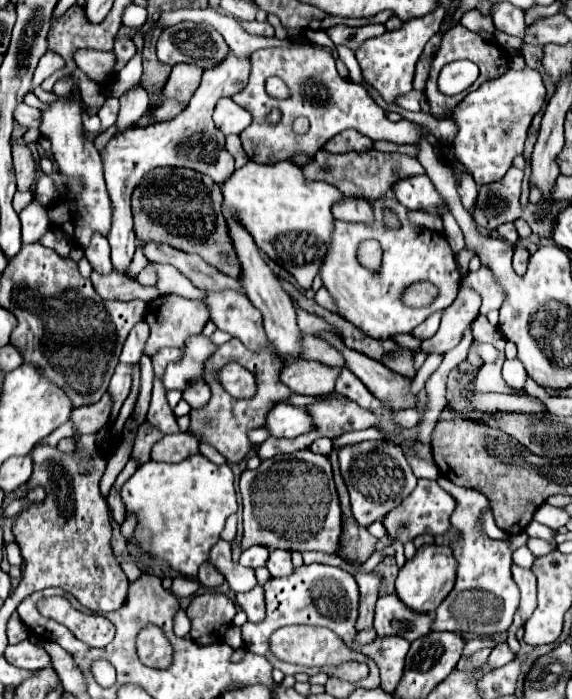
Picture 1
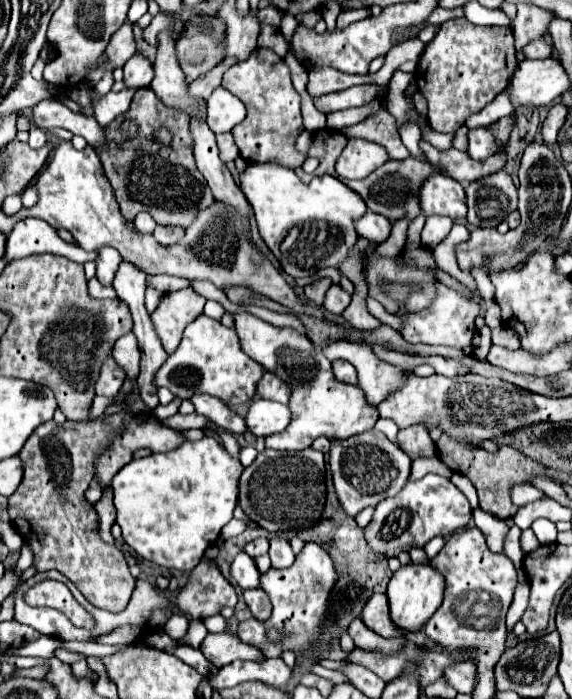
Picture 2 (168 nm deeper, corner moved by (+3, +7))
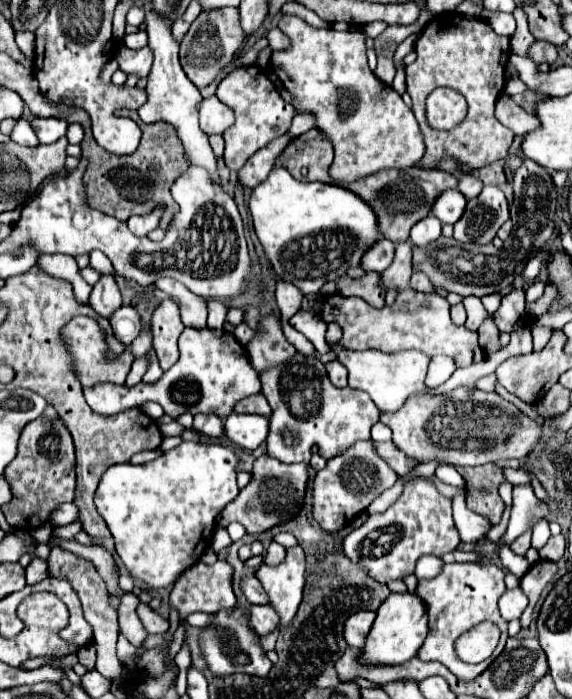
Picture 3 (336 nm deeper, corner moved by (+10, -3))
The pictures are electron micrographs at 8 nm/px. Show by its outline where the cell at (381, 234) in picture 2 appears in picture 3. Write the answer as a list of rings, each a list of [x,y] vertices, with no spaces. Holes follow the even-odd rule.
[[[380,238],[380,242],[376,240],[376,244],[366,250],[366,254],[362,256],[360,266],[366,272],[382,272],[390,266],[392,258],[394,258],[394,244],[386,238]]]

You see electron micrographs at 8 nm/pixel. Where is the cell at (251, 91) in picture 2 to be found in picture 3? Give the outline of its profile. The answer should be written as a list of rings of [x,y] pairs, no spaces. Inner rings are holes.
[[[252,64],[252,66],[242,66],[238,70],[234,70],[232,74],[228,74],[216,90],[216,96],[234,110],[236,114],[236,122],[234,126],[230,126],[230,130],[226,130],[224,142],[224,162],[230,170],[240,170],[246,160],[260,148],[264,148],[270,140],[286,134],[290,130],[292,118],[294,118],[294,106],[284,102],[282,96],[278,94],[276,86],[270,82],[270,78],[266,76],[266,72]]]

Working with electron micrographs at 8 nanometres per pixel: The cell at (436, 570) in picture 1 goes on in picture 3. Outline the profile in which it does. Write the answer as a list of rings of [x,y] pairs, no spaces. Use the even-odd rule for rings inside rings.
[[[414,592],[390,594],[382,606],[378,608],[376,622],[366,638],[366,646],[362,648],[364,664],[400,664],[416,656],[428,634],[428,614],[424,610],[424,602]]]

